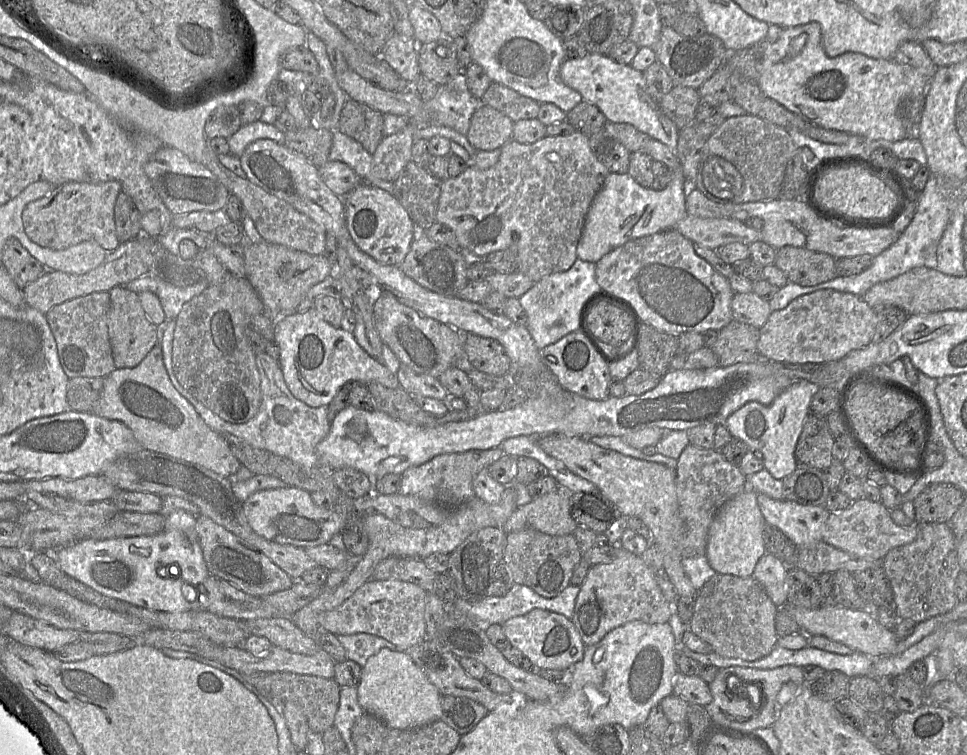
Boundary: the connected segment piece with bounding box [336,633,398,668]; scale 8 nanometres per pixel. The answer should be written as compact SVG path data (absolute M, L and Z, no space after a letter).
M368 633L336 636L346 650L346 659L356 662L361 668L366 665L370 656L377 654L382 648L398 649L386 639Z

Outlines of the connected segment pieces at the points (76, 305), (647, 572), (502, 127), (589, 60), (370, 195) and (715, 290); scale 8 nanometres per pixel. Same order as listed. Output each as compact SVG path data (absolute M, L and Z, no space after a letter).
M94 292L54 306L46 318L57 344L61 366L69 379L76 377L107 377L116 366L108 334L110 294Z
M622 547L612 562L592 565L580 586L571 618L583 643L594 645L611 630L631 621L667 623L674 606L665 599L658 585L658 573L640 556Z
M481 105L473 113L466 137L477 150L501 149L512 140L514 122L504 113Z
M587 53L584 57L566 58L559 71L562 82L578 91L584 102L595 105L608 122L627 123L666 145L677 156L679 129L648 93L641 71L631 65L620 64L606 54Z
M363 183L341 198L346 226L357 247L382 264L400 266L420 230L399 201L387 191Z
M675 229L629 240L605 254L595 265L595 278L600 288L629 301L644 324L659 331L675 336L710 329L720 331L734 320L731 304L735 293L729 280L698 256L693 242Z

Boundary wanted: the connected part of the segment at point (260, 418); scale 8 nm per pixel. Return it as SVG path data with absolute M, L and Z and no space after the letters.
M176 320L169 321L162 338L163 362L167 374L170 374L174 388L193 405L199 416L211 429L224 436L236 436L253 447L288 458L300 465L306 467L319 466L316 446L327 436L331 426L328 406L313 408L295 398L286 385L278 361L267 354L267 352L263 352L256 355L262 394L262 403L258 413L248 422L242 424L235 424L223 420L198 401L178 382L172 367L172 348L175 326Z

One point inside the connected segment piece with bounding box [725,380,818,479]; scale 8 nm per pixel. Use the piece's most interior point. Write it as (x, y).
(772, 432)

